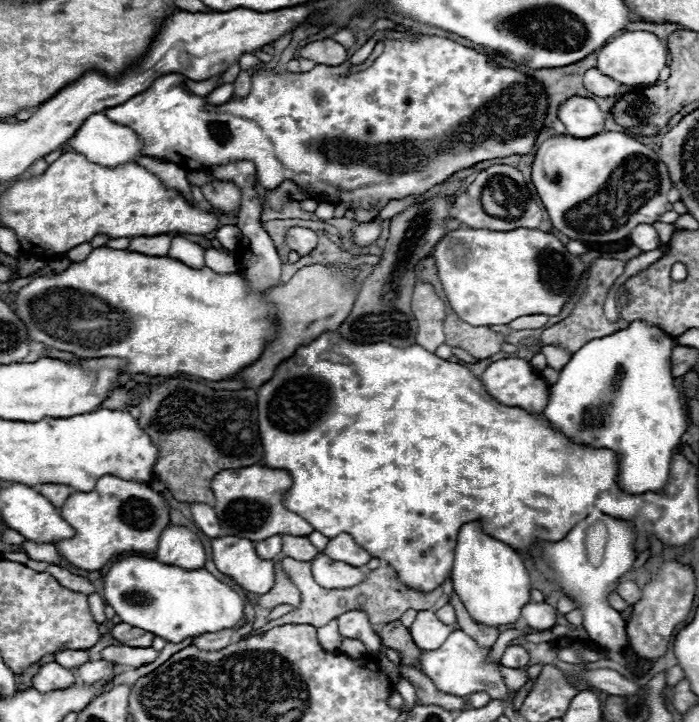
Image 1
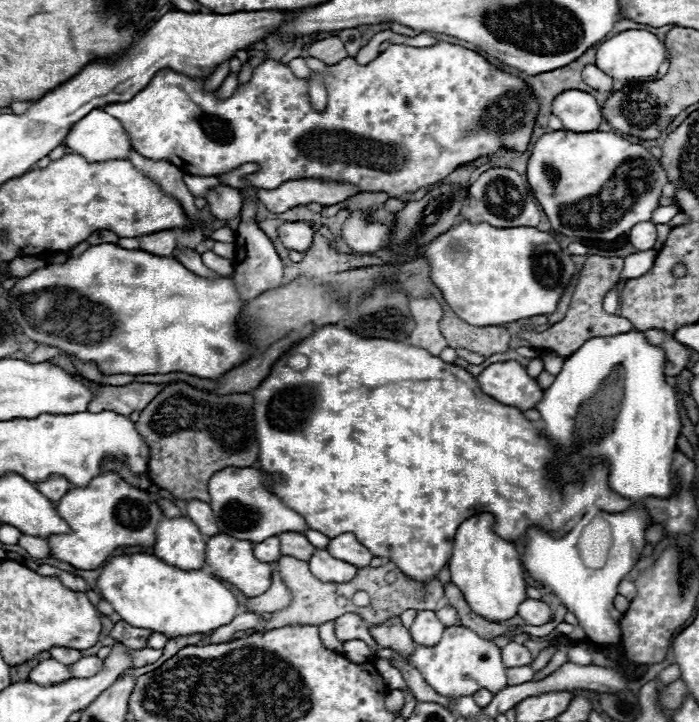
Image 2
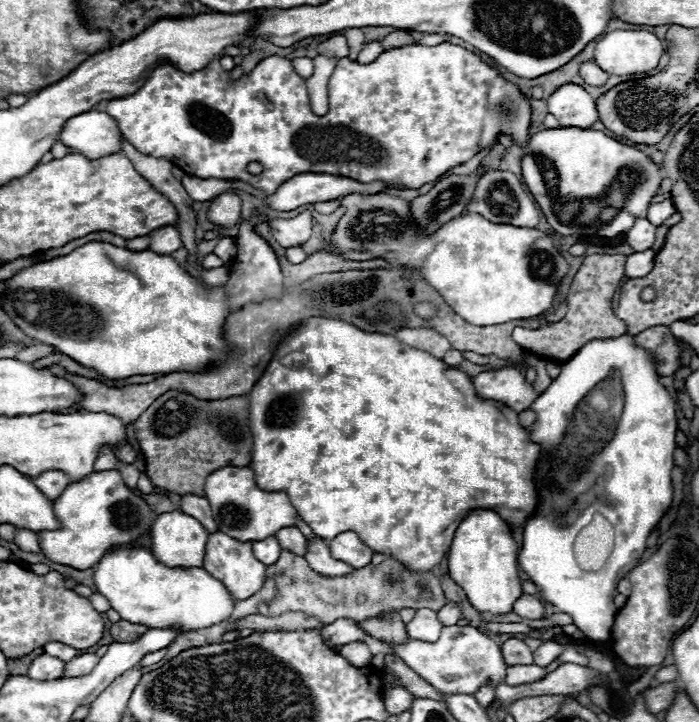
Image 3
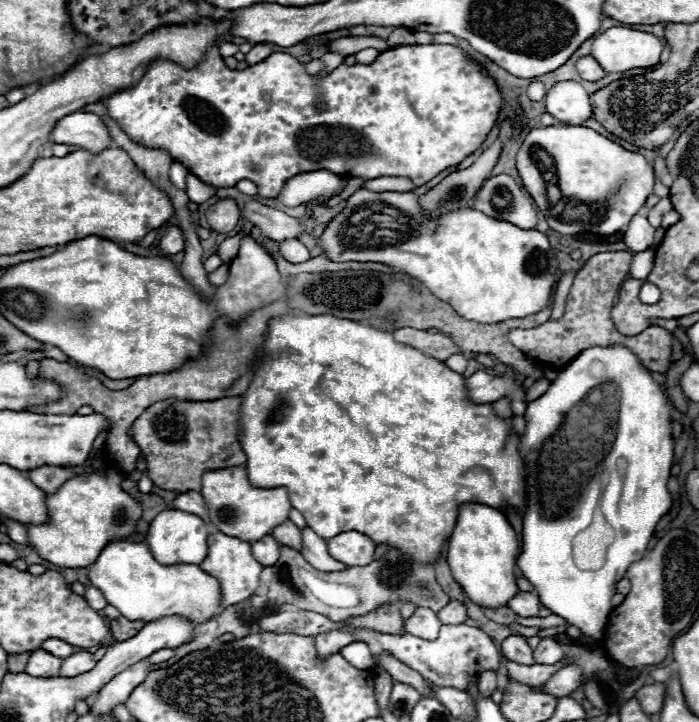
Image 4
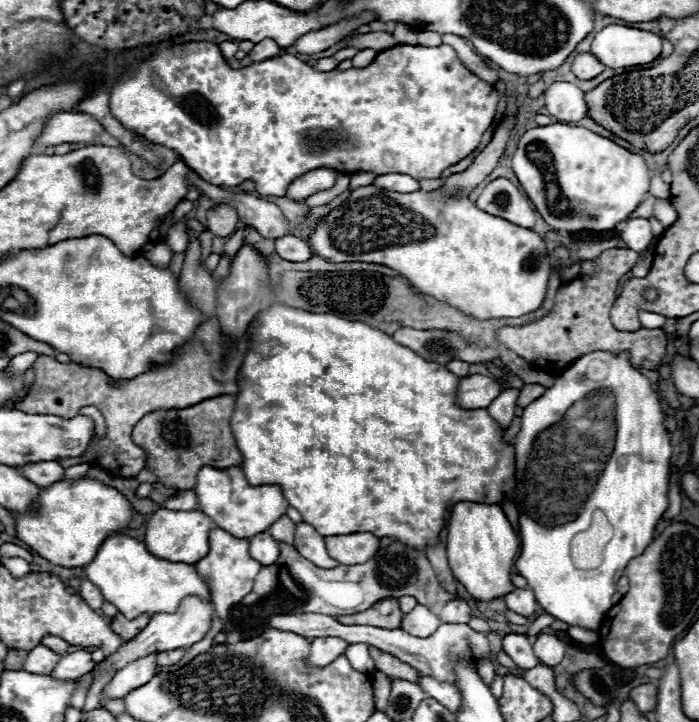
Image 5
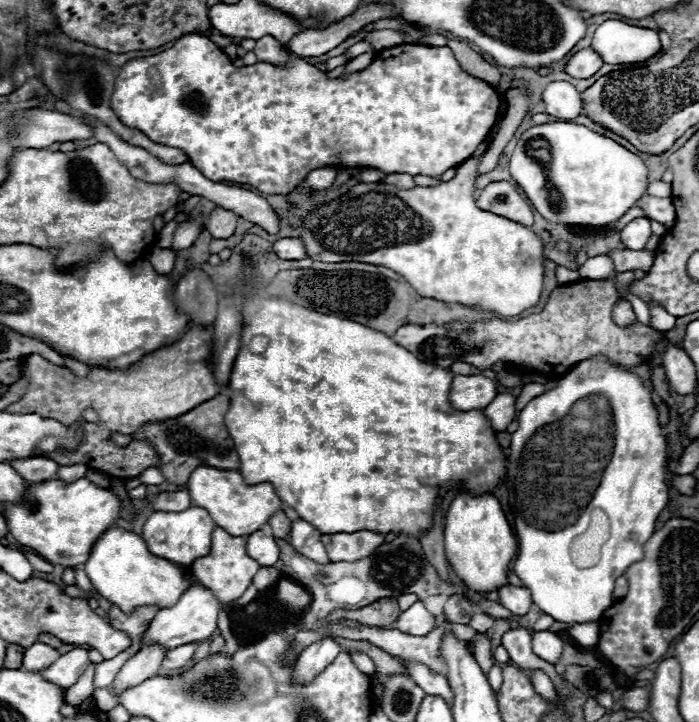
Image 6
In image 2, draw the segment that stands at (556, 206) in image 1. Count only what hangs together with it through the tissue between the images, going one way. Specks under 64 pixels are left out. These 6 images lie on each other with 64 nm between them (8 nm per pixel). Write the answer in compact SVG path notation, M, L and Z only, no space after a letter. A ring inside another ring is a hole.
M554 130L542 134L530 152L526 178L556 232L572 238L596 238L596 240L614 240L626 234L634 224L650 220L652 210L658 206L658 198L662 196L662 186L668 182L664 168L646 148L630 144L628 140L620 138L614 132L598 132L598 130L596 132Z

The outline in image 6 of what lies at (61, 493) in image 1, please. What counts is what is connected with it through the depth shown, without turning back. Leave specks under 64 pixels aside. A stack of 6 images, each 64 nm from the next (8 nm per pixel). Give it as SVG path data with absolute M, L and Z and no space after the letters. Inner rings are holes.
M22 458L22 460L10 460L10 466L28 482L44 482L54 480L58 472L58 464L50 462L48 458Z

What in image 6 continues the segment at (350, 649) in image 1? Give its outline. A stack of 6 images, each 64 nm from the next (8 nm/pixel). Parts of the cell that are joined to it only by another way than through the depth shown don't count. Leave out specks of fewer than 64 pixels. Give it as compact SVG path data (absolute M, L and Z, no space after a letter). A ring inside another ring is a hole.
M350 652L350 656L352 656L354 664L358 666L358 670L362 670L364 674L372 676L372 674L376 672L376 670L374 670L374 662L372 662L366 654L362 654L362 652Z

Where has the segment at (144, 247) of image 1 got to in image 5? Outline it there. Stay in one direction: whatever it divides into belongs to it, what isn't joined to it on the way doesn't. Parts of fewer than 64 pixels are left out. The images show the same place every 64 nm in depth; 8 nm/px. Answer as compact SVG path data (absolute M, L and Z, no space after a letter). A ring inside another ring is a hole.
M174 224L168 232L168 240L166 240L168 248L172 252L184 252L188 248L188 242L190 242L188 232L190 232L190 228L186 224Z

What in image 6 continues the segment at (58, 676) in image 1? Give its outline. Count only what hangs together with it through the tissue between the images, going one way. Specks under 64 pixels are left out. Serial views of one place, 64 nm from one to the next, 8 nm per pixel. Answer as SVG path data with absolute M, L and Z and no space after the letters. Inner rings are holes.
M36 642L24 650L24 668L30 672L38 672L42 670L42 666L50 666L54 658L58 658L58 650L50 648L48 644Z

